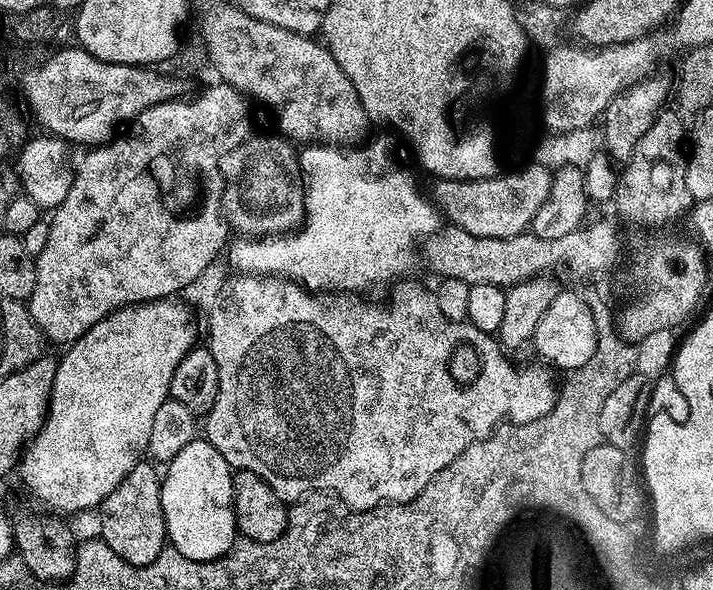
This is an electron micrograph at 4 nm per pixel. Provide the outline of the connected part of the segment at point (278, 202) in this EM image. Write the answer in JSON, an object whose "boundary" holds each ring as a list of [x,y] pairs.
{"boundary":[[[253,134],[248,141],[231,148],[224,155],[220,169],[224,174],[222,211],[225,221],[233,233],[244,238],[271,238],[299,229],[304,219],[304,177],[300,171],[300,158],[293,141],[283,135],[259,136]]]}

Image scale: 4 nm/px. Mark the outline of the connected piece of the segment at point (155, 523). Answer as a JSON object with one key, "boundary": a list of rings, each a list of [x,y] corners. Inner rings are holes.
{"boundary":[[[141,462],[133,466],[130,474],[126,474],[126,478],[122,478],[122,482],[118,482],[118,486],[114,486],[114,490],[110,490],[110,494],[100,503],[98,509],[98,515],[100,515],[99,539],[104,540],[106,546],[110,546],[110,550],[114,550],[114,554],[118,554],[118,558],[122,558],[134,566],[146,566],[150,562],[154,562],[158,558],[158,554],[166,547],[164,511],[160,493],[162,476],[159,471],[155,472],[151,468],[151,466],[153,467],[151,463],[148,463],[149,465],[147,463]]]}

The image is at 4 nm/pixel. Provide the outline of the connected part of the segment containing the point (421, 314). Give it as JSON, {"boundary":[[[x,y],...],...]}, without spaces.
{"boundary":[[[236,274],[233,280],[228,280],[224,284],[224,289],[216,296],[216,305],[212,308],[212,313],[208,316],[208,340],[206,347],[214,354],[214,362],[218,362],[218,398],[214,398],[214,406],[208,411],[207,416],[202,420],[202,436],[203,439],[209,440],[214,446],[214,450],[218,450],[218,454],[222,454],[222,458],[226,458],[226,462],[234,470],[243,470],[258,474],[258,478],[262,478],[274,490],[274,494],[278,494],[278,498],[285,502],[295,502],[301,496],[313,491],[331,494],[341,504],[348,505],[349,508],[364,512],[368,508],[378,508],[386,504],[408,504],[418,494],[422,494],[422,490],[429,484],[438,472],[446,470],[446,466],[450,466],[450,462],[454,462],[454,458],[458,458],[458,454],[462,454],[462,450],[466,450],[472,444],[478,443],[480,440],[492,435],[497,428],[501,427],[502,422],[508,421],[513,424],[525,424],[526,422],[534,422],[538,418],[542,418],[551,408],[556,405],[556,397],[558,395],[558,380],[556,384],[557,373],[551,367],[545,366],[543,363],[528,364],[525,368],[516,369],[511,364],[509,357],[505,355],[500,346],[500,341],[491,332],[483,332],[478,330],[472,324],[463,320],[451,320],[446,318],[446,314],[440,312],[440,307],[436,301],[436,293],[430,287],[419,284],[416,278],[405,278],[391,289],[392,297],[388,300],[388,305],[384,304],[363,304],[363,299],[349,298],[344,294],[313,294],[304,288],[301,284],[297,284],[295,280],[286,280],[283,276],[257,276],[255,274]]]}

